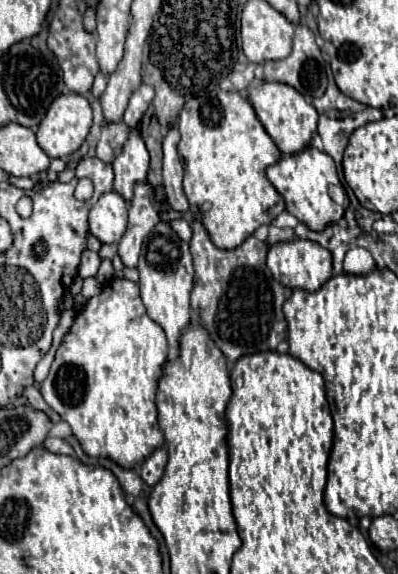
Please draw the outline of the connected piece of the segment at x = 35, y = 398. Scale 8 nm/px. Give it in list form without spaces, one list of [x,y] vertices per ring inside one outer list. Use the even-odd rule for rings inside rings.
[[[31,385],[31,387],[25,387],[23,395],[27,397],[27,401],[29,401],[35,409],[45,411],[45,413],[51,417],[51,421],[55,421],[55,423],[57,423],[57,421],[61,419],[61,417],[59,417],[59,415],[57,415],[57,413],[55,413],[55,411],[53,411],[45,401],[43,401],[43,397],[41,397],[41,393],[39,393],[39,389],[37,389],[37,387],[33,387],[33,385]]]

